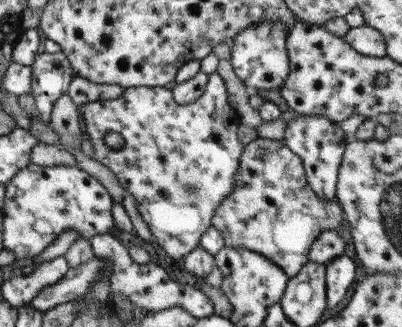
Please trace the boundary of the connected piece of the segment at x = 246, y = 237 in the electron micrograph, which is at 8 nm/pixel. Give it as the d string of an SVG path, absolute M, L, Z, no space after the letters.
M258 137L243 145L240 165L235 174L235 190L229 198L225 198L217 210L213 212L212 226L223 235L225 246L235 249L249 249L272 260L288 275L295 277L302 267L309 262L311 244L323 230L337 230L345 219L343 207L339 199L321 201L311 189L304 172L302 160L287 147L284 139L275 141Z

